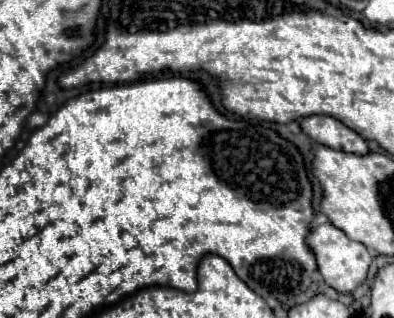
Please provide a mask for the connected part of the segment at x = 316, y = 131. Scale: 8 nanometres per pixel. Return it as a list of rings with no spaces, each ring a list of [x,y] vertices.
[[[308,116],[300,122],[302,130],[318,144],[352,154],[368,154],[368,142],[332,116]]]

